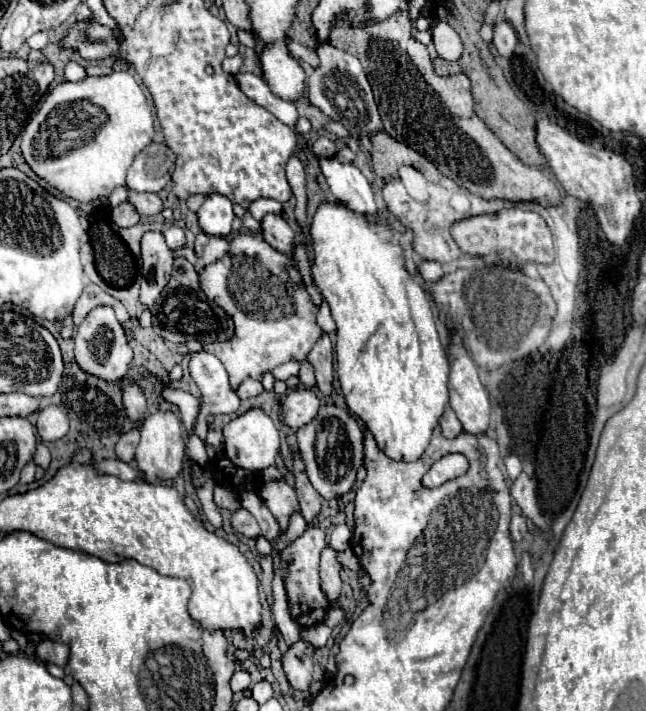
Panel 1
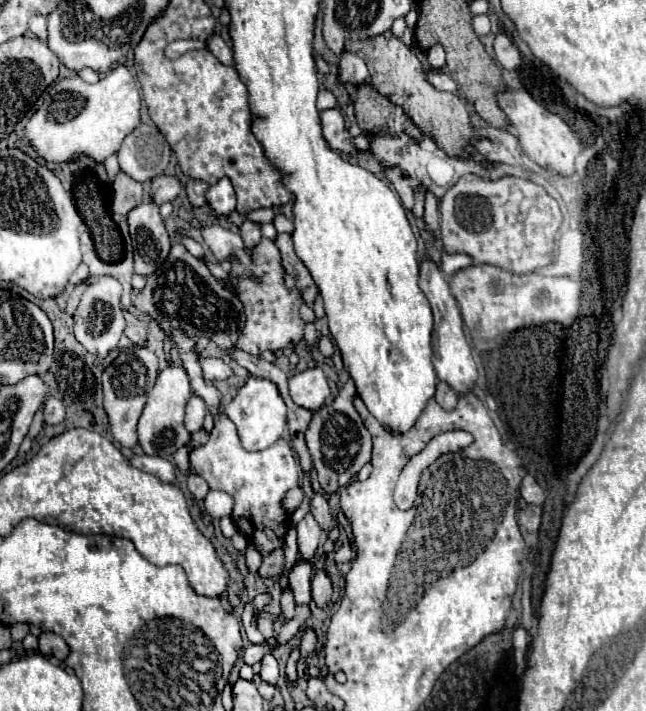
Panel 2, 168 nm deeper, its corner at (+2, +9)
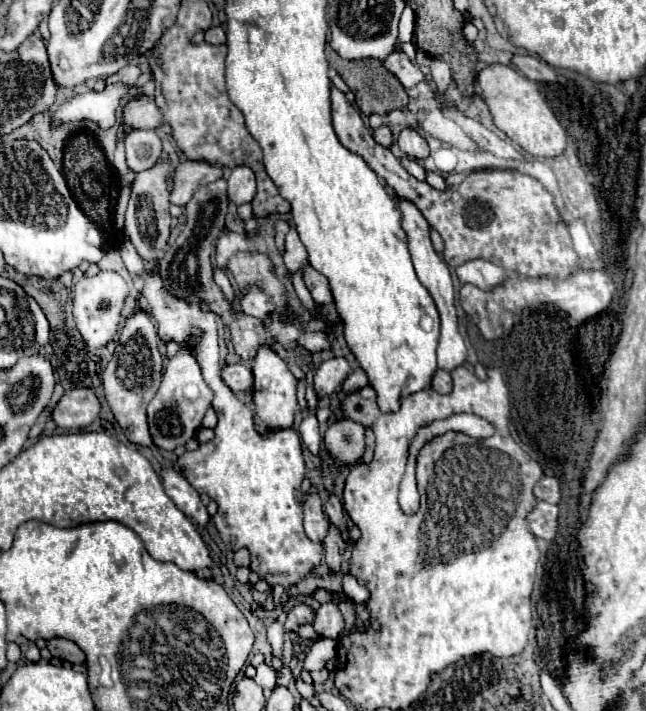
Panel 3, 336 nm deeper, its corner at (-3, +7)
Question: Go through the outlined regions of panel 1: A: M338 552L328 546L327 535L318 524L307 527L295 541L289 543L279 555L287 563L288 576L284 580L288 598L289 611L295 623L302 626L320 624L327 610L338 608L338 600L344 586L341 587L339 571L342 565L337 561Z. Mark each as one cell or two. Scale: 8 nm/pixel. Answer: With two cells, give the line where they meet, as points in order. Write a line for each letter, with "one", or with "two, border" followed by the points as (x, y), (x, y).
A: two, border (327, 544), (319, 555), (318, 576), (320, 589), (330, 606)

